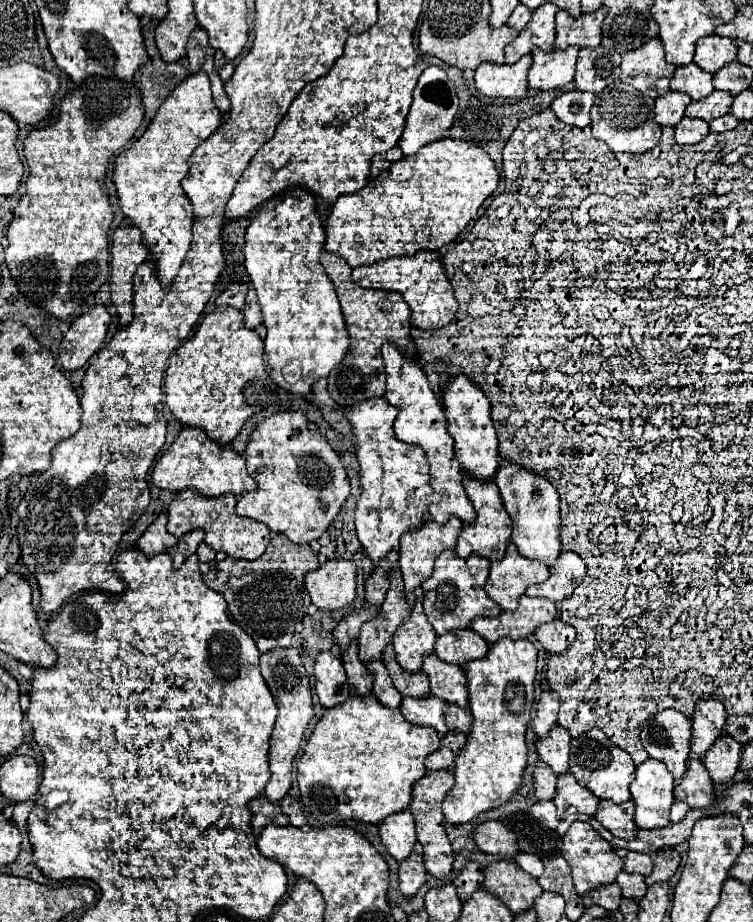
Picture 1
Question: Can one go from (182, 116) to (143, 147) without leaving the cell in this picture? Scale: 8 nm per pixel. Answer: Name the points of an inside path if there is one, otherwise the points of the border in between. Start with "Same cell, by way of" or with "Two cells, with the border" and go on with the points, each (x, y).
Same cell, by way of (161, 135)

